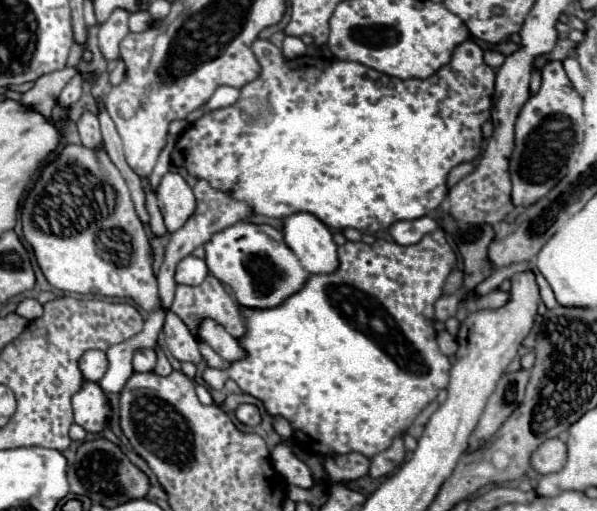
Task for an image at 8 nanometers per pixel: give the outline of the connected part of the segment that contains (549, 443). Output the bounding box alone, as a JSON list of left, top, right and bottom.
[531,439,567,475]

